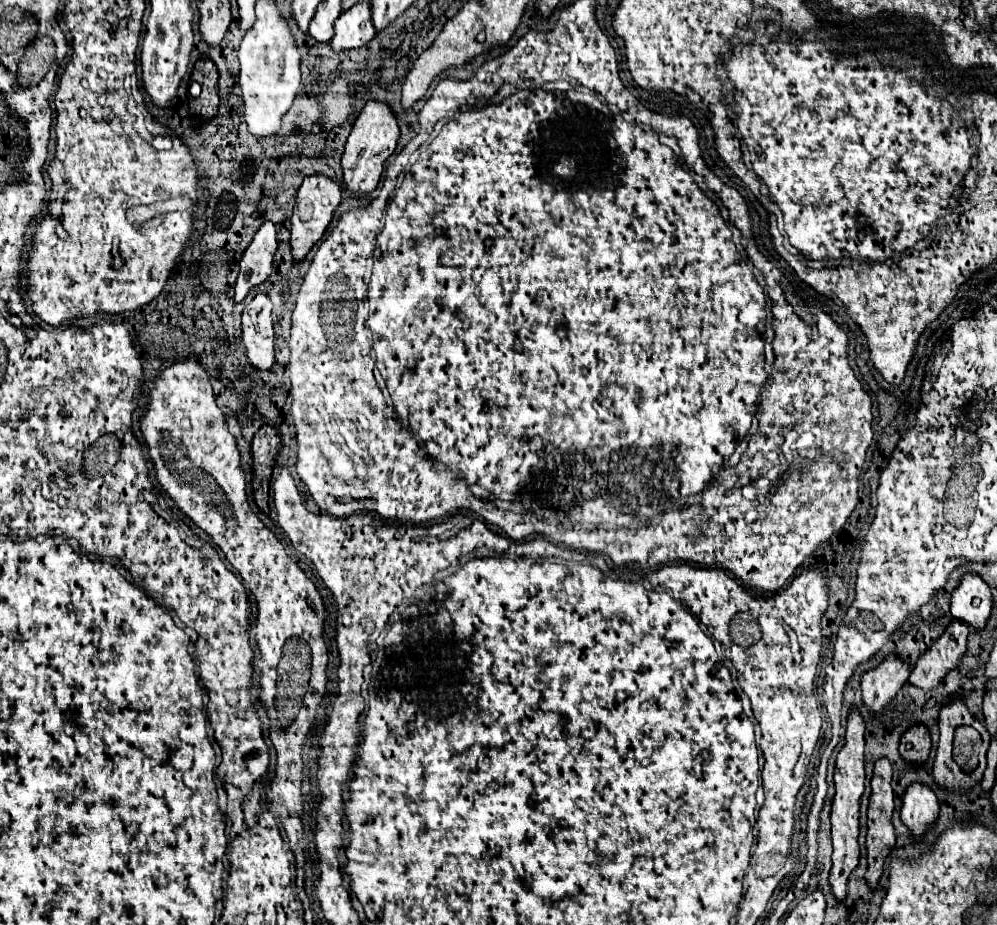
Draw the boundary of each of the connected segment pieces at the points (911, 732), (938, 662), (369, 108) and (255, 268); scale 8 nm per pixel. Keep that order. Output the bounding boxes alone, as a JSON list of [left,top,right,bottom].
[[900,724,930,762],[910,620,968,690],[342,100,400,198],[236,220,276,302]]

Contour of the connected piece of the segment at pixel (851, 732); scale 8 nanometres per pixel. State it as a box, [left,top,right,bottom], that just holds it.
[830,708,864,900]

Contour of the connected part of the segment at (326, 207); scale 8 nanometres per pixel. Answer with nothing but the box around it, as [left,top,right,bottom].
[290,174,342,260]

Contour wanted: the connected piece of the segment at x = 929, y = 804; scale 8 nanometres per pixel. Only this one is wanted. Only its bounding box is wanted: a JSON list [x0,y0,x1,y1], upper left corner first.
[900,782,938,838]

